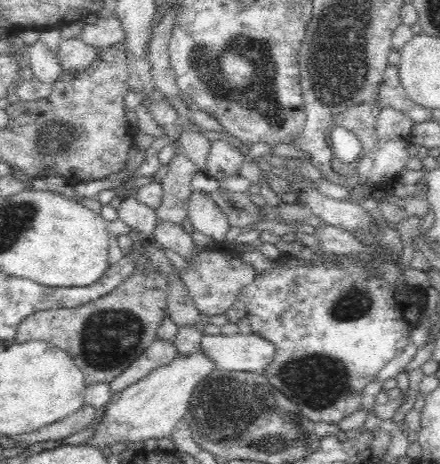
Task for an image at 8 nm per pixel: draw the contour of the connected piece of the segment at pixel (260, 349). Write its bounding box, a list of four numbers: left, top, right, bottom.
[200,333,274,373]

